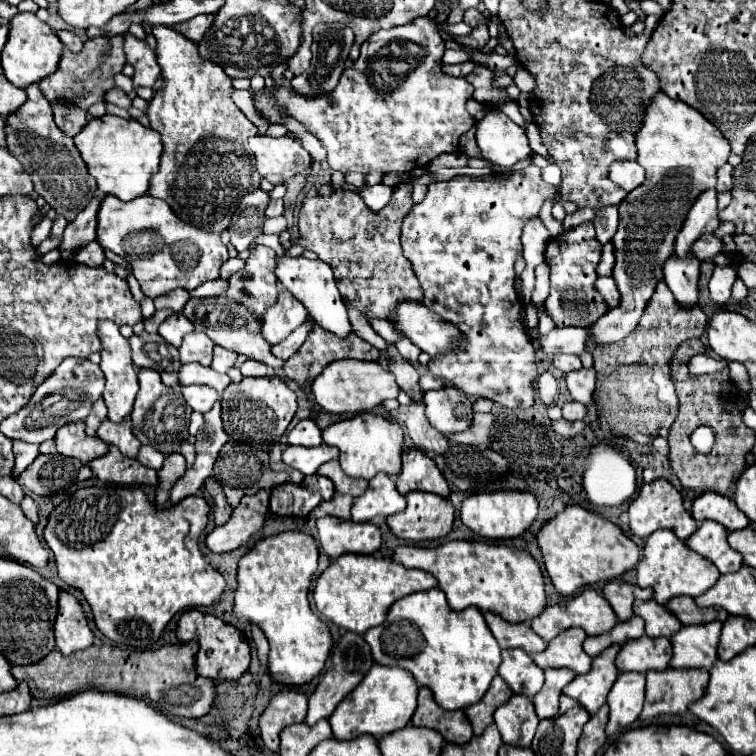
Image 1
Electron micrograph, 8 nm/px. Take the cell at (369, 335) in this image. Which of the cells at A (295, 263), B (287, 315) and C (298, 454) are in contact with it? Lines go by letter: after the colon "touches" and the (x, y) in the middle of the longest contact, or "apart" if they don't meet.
A: touches (348, 317)
B: apart
C: apart

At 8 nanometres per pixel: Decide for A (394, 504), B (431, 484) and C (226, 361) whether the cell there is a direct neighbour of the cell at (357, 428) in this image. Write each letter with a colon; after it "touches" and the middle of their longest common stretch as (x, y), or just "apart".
A: touches (382, 472)
B: touches (401, 463)
C: apart

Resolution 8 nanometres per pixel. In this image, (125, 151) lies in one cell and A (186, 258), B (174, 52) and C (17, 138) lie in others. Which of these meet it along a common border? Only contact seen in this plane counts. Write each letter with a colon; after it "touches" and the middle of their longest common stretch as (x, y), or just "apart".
A: touches (125, 200)
B: touches (160, 155)
C: touches (85, 164)

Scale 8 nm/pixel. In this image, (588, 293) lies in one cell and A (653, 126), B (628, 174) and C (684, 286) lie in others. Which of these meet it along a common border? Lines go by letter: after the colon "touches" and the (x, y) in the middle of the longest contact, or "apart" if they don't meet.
A: touches (598, 319)
B: apart
C: apart

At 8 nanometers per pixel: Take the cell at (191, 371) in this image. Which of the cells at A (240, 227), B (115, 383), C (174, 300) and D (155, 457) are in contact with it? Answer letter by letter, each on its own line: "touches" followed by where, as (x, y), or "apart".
A: apart
B: apart
C: apart
D: apart

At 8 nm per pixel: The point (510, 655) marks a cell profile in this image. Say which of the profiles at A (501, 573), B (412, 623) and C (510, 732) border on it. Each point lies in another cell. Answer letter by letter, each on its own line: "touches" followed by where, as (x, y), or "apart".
A: apart
B: touches (500, 661)
C: touches (523, 694)

